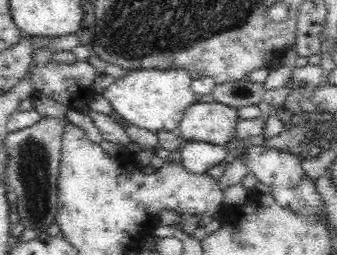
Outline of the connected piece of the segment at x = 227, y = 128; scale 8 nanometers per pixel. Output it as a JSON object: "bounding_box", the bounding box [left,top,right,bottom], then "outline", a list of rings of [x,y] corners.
{"bounding_box":[180,104,241,144],"outline":[[[192,104],[180,122],[180,133],[187,141],[202,141],[210,144],[228,143],[234,136],[241,119],[238,109],[226,104]]]}

